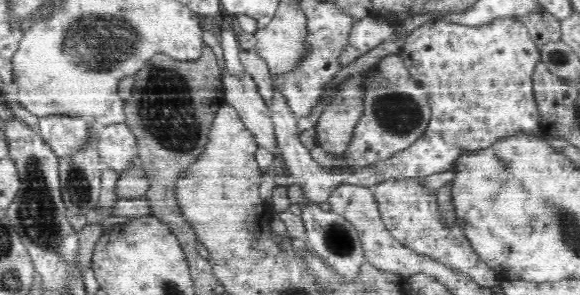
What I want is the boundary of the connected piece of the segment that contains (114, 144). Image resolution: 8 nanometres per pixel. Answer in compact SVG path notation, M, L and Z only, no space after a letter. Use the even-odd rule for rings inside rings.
M108 124L101 127L99 157L104 166L118 171L118 175L132 167L137 156L136 140L130 128L125 124Z

